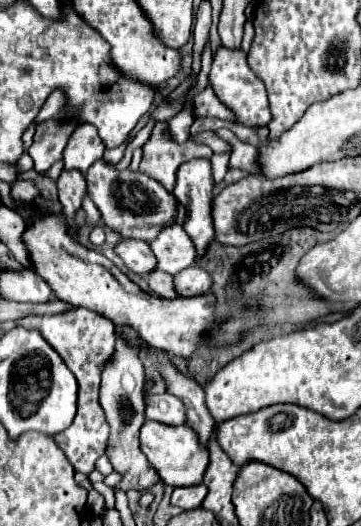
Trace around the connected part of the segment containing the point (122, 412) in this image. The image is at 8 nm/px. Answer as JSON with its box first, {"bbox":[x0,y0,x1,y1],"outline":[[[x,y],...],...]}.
{"bbox":[101,341,159,491],"outline":[[[117,341],[117,353],[113,357],[113,365],[105,369],[101,375],[101,407],[107,415],[107,423],[111,427],[105,455],[109,457],[113,471],[121,475],[121,483],[113,487],[113,491],[147,491],[155,483],[159,483],[157,471],[149,465],[147,457],[139,449],[139,429],[145,423],[145,401],[143,401],[143,387],[145,387],[145,373],[139,361],[137,349],[129,349],[129,345],[121,345]]]}

